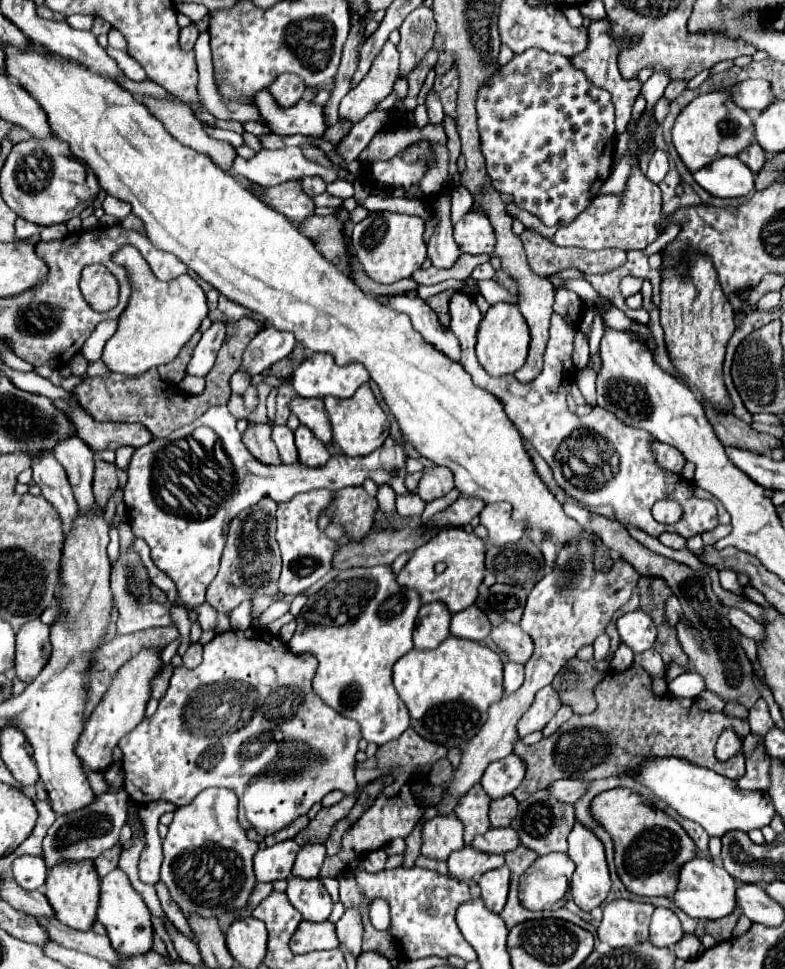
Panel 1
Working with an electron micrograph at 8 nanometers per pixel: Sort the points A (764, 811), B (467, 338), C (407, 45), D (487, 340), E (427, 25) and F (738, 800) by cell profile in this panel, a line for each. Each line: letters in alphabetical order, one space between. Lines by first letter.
A F
B
C E
D

